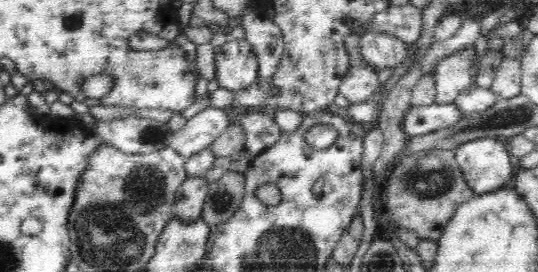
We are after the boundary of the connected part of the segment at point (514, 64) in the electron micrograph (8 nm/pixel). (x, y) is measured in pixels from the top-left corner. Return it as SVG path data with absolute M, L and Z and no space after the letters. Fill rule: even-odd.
M507 56L500 67L494 70L492 92L501 99L512 99L521 94L521 67L519 56Z

